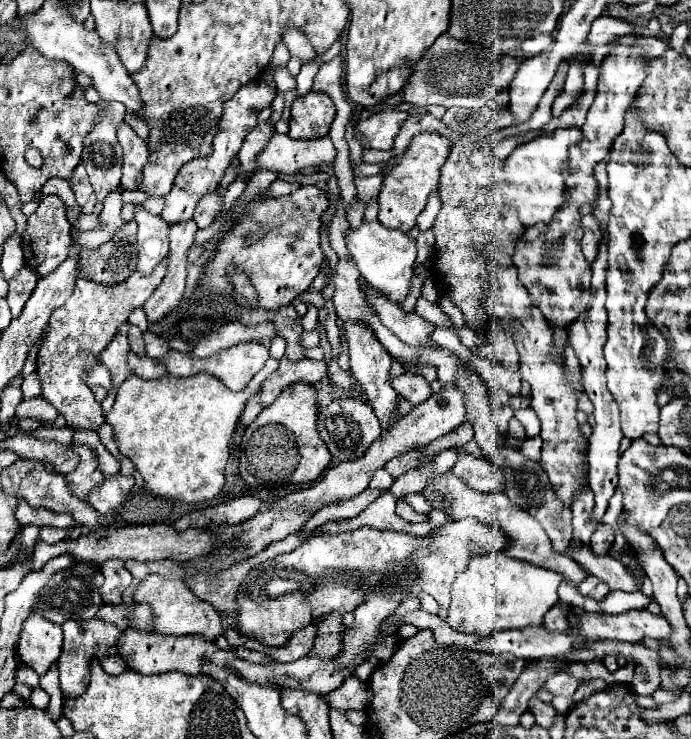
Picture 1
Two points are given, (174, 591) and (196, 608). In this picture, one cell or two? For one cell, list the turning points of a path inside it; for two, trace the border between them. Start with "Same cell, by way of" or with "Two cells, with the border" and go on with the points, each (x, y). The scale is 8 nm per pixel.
Same cell, by way of (182, 604)

